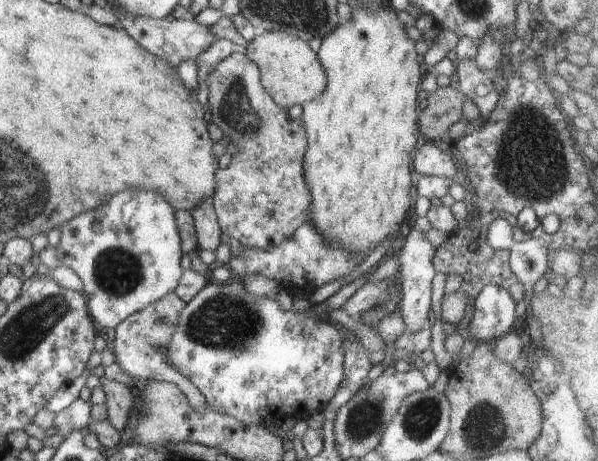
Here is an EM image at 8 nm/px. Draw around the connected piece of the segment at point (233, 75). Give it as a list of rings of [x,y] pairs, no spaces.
[[[242,50],[224,58],[215,69],[208,72],[208,104],[211,108],[212,122],[230,136],[238,152],[234,151],[233,162],[223,169],[217,169],[215,178],[216,191],[212,198],[218,223],[222,233],[235,238],[244,247],[252,249],[269,249],[277,246],[308,222],[311,195],[307,188],[303,159],[308,147],[303,121],[291,119],[288,108],[279,106],[267,94],[260,81],[259,67],[249,60]]]

